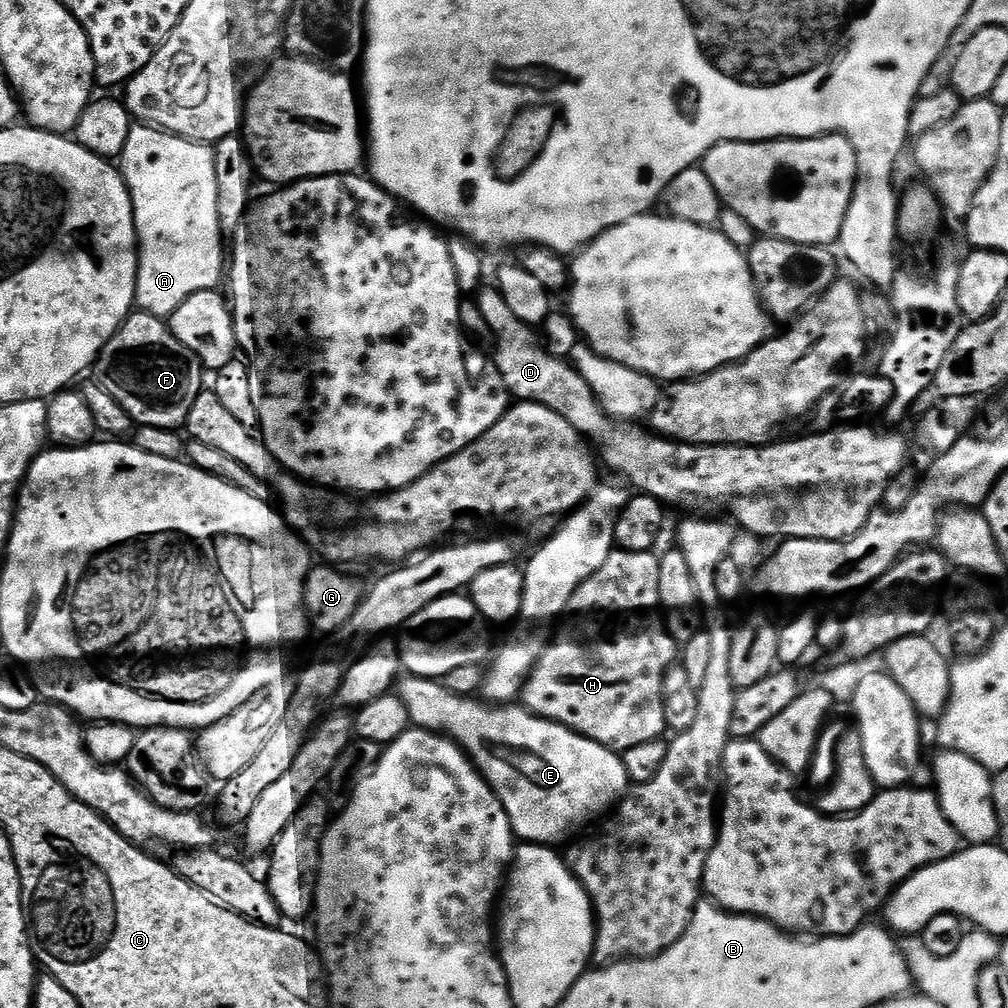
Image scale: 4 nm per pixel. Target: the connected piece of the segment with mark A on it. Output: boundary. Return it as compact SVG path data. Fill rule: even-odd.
M136 122L133 123L130 134L126 138L126 146L118 157L118 167L128 187L128 193L132 199L134 218L136 219L136 238L138 241L140 265L136 275L135 307L141 312L149 312L152 316L161 318L171 317L172 312L178 310L178 306L182 306L182 302L186 302L186 298L190 298L190 294L201 292L202 290L215 289L219 285L216 283L219 282L220 275L223 272L225 275L226 272L226 240L220 231L220 219L218 218L218 174L214 174L214 154L212 153L212 148L207 144L199 144L193 140L187 140L169 132L163 132L161 128L153 128L149 125Z

